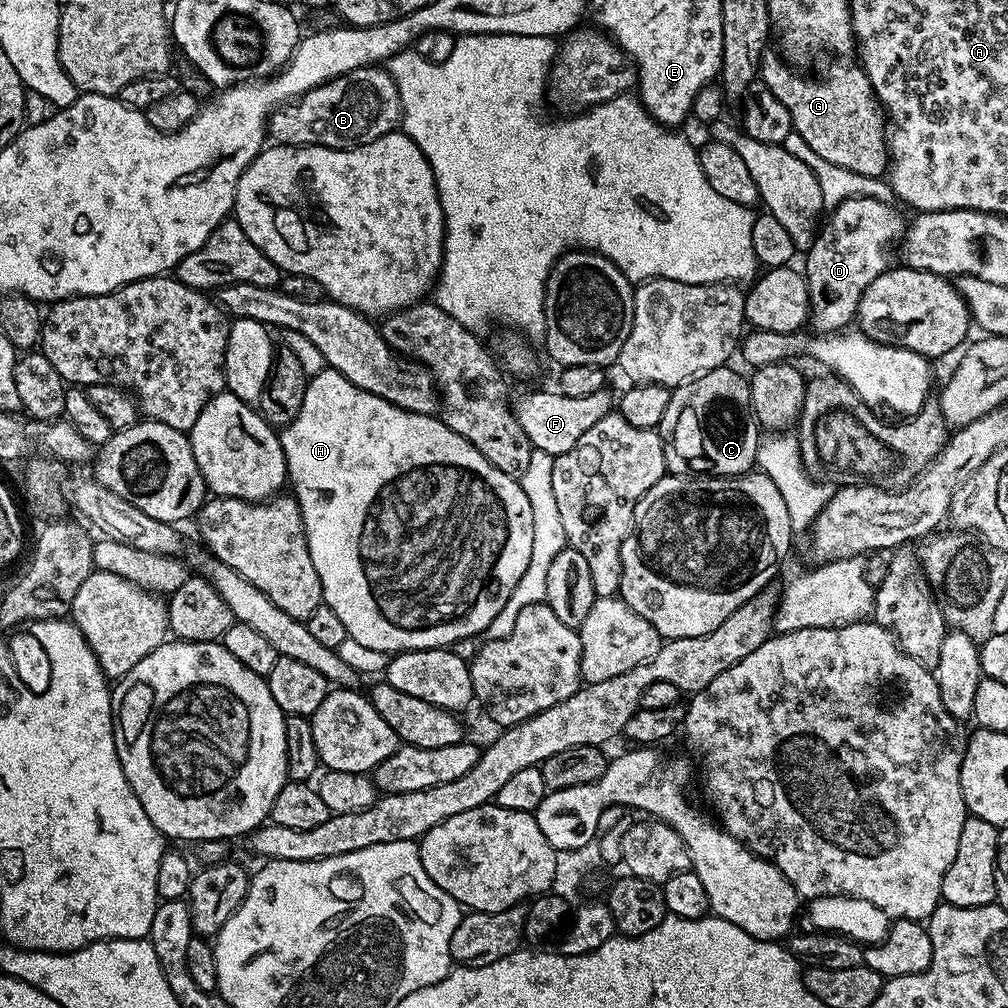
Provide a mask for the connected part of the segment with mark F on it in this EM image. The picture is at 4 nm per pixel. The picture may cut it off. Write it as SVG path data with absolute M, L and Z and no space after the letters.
M607 387L594 390L594 394L585 394L583 398L566 398L558 390L552 392L528 392L514 400L514 413L518 426L530 438L533 449L537 453L545 452L548 458L555 458L566 454L566 450L574 450L574 446L580 443L582 434L598 422L607 412L613 411L614 396L608 393Z

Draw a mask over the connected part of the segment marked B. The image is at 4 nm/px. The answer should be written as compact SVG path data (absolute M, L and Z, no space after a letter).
M373 66L359 68L353 72L342 74L312 88L297 100L289 100L281 108L277 108L268 119L268 136L276 144L313 144L323 148L357 148L363 144L374 142L388 132L393 131L401 123L400 95L394 78L388 73L387 67Z

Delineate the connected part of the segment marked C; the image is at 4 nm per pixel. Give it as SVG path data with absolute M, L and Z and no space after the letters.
M725 366L687 380L685 384L677 384L671 389L672 397L666 406L666 414L662 414L658 429L664 440L664 466L671 475L745 476L757 467L756 451L760 448L762 432L752 414L748 382L747 375L735 372L732 366Z

